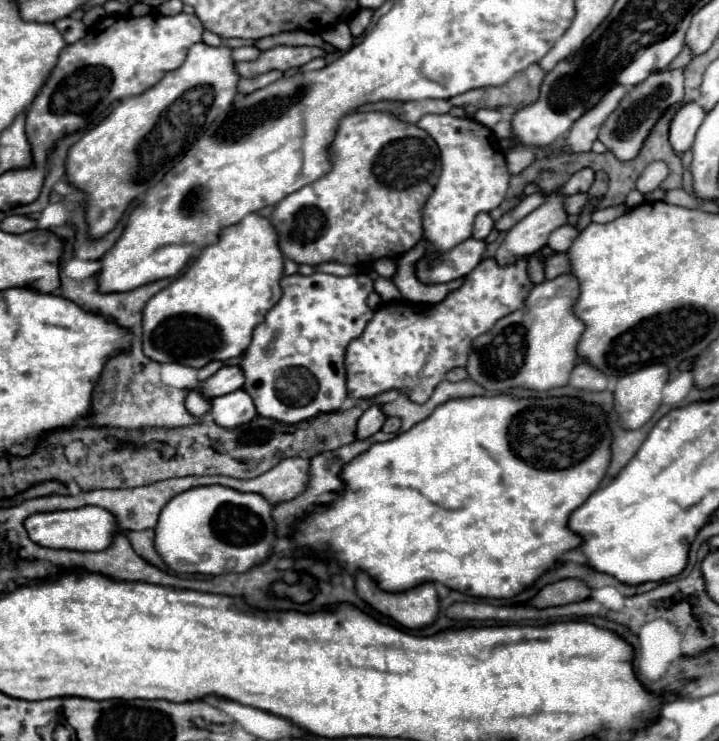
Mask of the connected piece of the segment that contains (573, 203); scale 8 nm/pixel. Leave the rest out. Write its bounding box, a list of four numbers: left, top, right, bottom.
[563,194,587,214]

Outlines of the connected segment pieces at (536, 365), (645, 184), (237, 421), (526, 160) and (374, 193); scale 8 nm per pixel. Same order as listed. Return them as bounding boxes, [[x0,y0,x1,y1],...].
[[465,274,583,392],[637,160,669,194],[209,390,257,430],[505,148,537,174],[269,112,441,266]]

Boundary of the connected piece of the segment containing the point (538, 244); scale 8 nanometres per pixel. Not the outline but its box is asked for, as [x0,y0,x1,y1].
[495,192,567,266]

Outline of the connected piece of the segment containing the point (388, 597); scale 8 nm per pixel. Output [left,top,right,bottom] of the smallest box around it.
[355,572,439,630]

